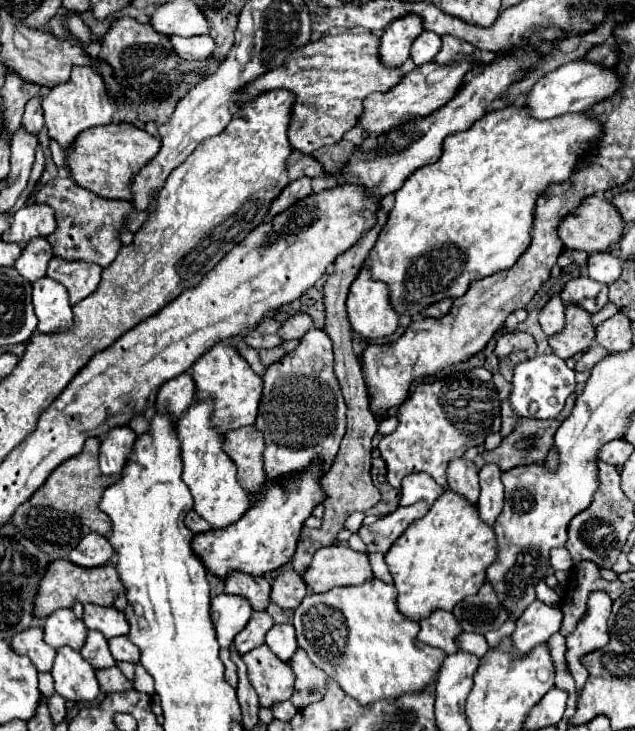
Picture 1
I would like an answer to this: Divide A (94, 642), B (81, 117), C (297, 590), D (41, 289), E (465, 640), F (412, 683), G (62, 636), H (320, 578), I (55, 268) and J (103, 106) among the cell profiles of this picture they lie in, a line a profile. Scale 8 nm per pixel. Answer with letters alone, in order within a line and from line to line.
A
B J
C
D
E
F
G
H
I

